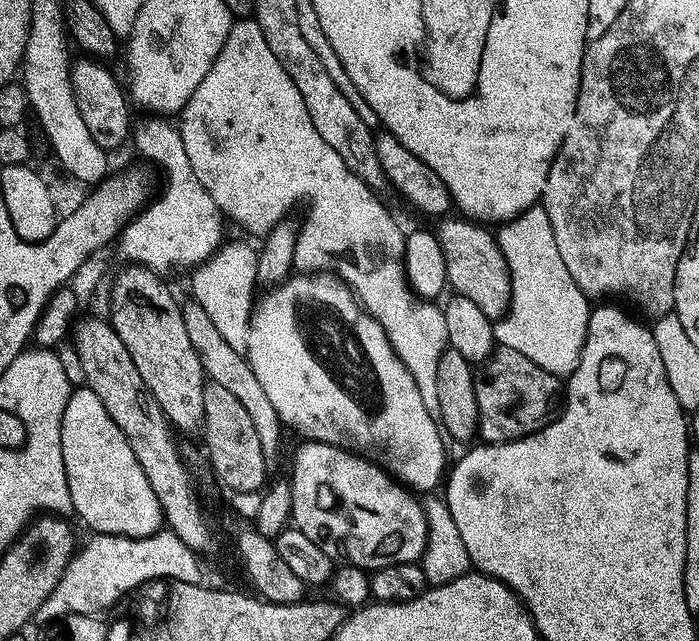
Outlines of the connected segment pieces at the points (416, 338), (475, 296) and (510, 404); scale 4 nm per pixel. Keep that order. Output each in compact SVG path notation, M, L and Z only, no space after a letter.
M416 302L413 308L403 312L400 308L371 309L371 316L381 321L392 343L393 350L408 367L414 379L418 382L419 390L424 395L426 410L434 417L440 416L438 396L432 396L432 380L438 380L439 360L445 349L449 347L446 334L446 318L443 311L432 302Z
M448 218L438 231L442 254L446 262L446 280L451 291L462 298L470 298L482 314L495 322L512 307L512 276L508 273L508 263L500 250L499 241L487 232L485 225L467 218Z
M497 347L492 357L479 369L475 385L480 411L478 436L480 440L484 439L481 441L485 445L512 444L541 432L552 423L557 411L556 399L562 396L561 377L542 370L542 366L530 362L526 354L502 347Z

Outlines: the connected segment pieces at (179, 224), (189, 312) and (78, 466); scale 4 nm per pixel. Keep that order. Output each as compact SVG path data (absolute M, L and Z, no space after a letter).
M164 118L148 119L152 120L144 120L141 124L139 121L135 125L134 144L136 140L136 148L140 151L142 159L149 160L150 163L157 164L160 167L160 172L164 175L164 193L157 200L155 197L125 227L119 235L118 247L120 246L121 254L128 259L127 263L129 265L148 268L151 272L157 274L184 272L187 268L196 270L220 252L222 245L225 243L224 224L226 225L226 220L219 206L214 202L214 198L210 198L210 194L204 189L202 182L198 182L198 178L194 174L194 166L190 166L190 158L186 155L186 146L182 142L179 127L175 123L167 124L169 121Z
M197 302L183 305L183 318L186 323L186 330L189 331L190 342L194 345L194 350L198 352L200 361L203 364L205 375L211 383L222 386L230 391L234 398L245 407L246 412L253 419L254 430L258 433L258 438L262 443L262 454L265 455L266 470L270 476L282 466L282 436L285 432L280 415L271 405L270 398L266 395L266 390L262 389L261 382L249 366L247 359L236 352L226 340L222 338L217 325L213 323L209 314L203 310Z
M87 386L75 389L67 404L66 414L63 416L62 448L73 511L92 528L91 531L97 535L134 539L152 537L161 532L165 518L157 494L144 474L125 434L112 420L102 400Z

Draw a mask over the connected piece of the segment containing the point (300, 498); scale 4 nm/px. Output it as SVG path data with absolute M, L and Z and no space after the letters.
M305 443L292 468L292 520L326 555L365 570L423 561L428 528L424 505L383 468L343 448Z

